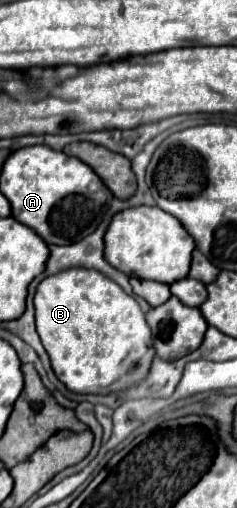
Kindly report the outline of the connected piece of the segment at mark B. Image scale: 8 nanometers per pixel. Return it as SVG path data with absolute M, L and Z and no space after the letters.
M63 269L37 285L35 297L35 323L51 365L61 383L73 393L113 393L141 383L147 377L151 359L155 357L151 329L139 303L127 295L115 281L109 281L95 269Z

